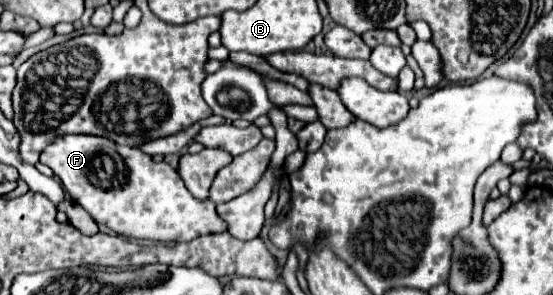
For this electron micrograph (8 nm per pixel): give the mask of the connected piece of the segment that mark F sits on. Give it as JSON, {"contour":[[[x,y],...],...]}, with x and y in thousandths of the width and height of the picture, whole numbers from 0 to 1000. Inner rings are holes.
{"contour":[[[119,454],[76,508],[72,549],[94,569],[134,685],[212,797],[282,820],[344,820],[369,793],[412,786],[387,685],[354,678],[307,556],[282,549],[250,502],[166,454]]]}

